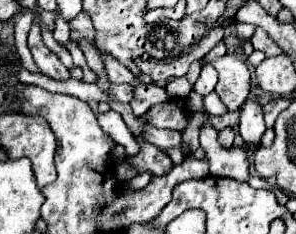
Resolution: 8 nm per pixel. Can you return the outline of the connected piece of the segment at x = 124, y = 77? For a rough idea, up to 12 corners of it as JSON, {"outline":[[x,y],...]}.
{"outline":[[103,53],[107,79],[111,83],[131,83],[127,71],[113,55]]}

